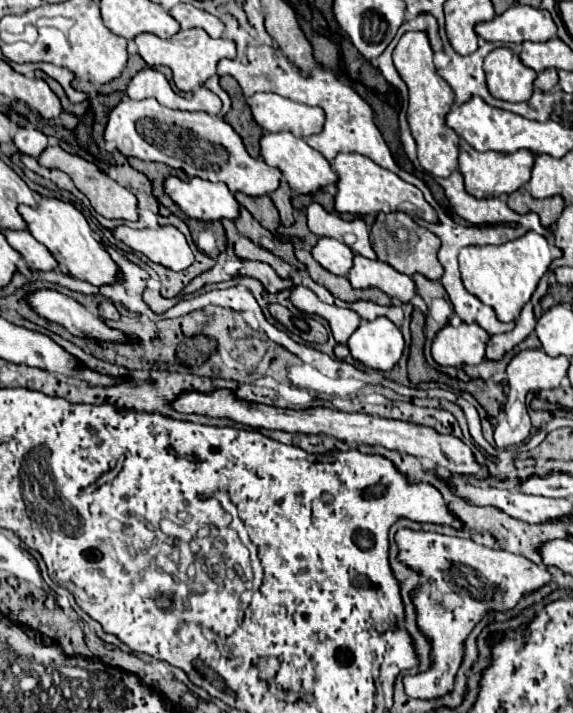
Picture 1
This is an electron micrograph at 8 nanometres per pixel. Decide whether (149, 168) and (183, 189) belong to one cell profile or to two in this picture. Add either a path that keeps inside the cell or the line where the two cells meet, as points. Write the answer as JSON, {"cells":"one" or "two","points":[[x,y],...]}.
{"cells":"two","points":[[175,204],[172,198],[170,198],[170,196],[166,194],[166,178],[172,176],[177,176],[181,179],[186,178]]}

